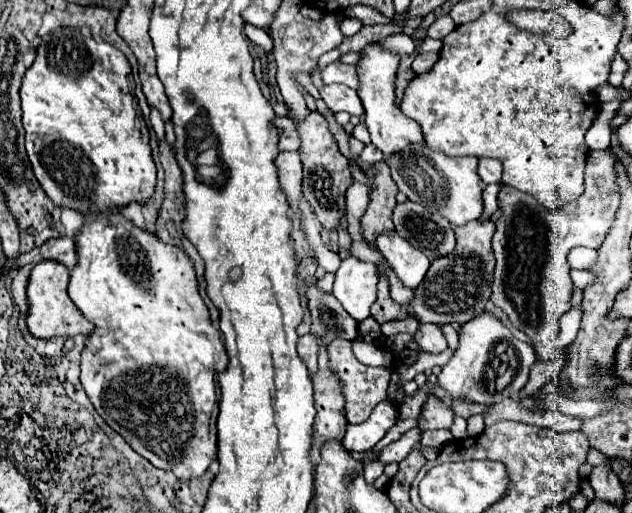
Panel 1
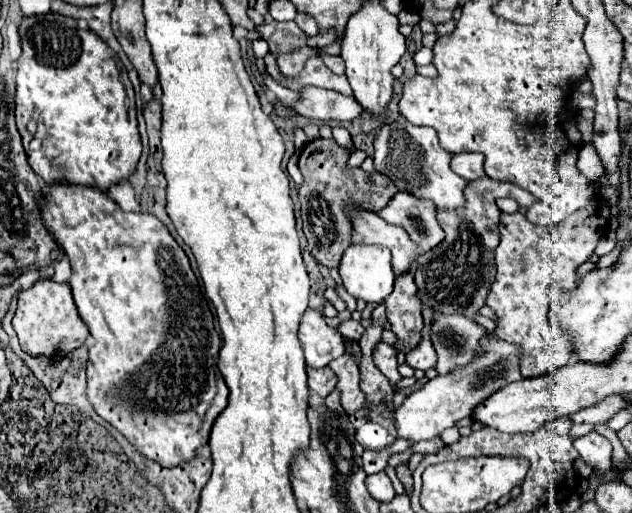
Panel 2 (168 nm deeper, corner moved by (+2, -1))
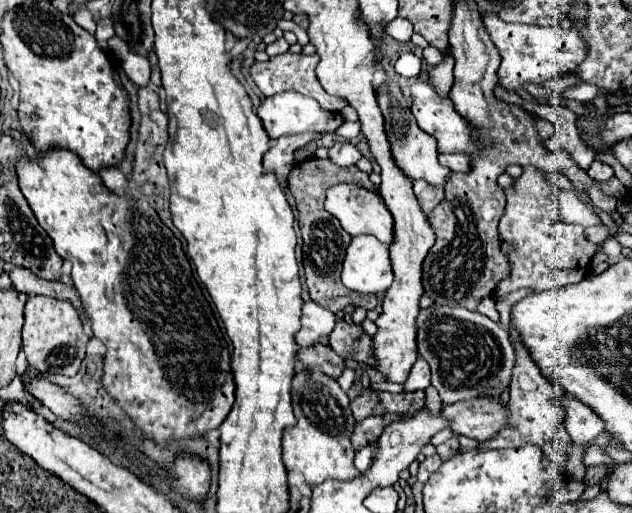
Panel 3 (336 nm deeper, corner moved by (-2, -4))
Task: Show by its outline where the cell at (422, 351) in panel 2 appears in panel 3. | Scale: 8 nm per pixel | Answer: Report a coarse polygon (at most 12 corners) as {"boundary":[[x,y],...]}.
{"boundary":[[418,359],[404,385],[406,391],[430,387],[430,367]]}

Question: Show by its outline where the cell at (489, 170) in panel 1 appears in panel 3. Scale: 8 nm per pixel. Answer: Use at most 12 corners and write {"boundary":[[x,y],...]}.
{"boundary":[[438,153],[440,165],[450,171],[470,169],[468,155]]}

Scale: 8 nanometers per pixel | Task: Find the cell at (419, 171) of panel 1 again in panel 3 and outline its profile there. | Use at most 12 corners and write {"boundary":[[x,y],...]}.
{"boundary":[[392,79],[376,87],[398,167],[414,181],[444,185],[434,139]]}

